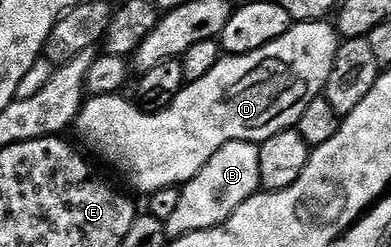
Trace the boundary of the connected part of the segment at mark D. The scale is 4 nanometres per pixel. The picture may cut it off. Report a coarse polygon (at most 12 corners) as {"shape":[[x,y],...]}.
{"shape":[[297,22],[166,110],[89,97],[74,131],[141,196],[293,129],[342,39]]}

